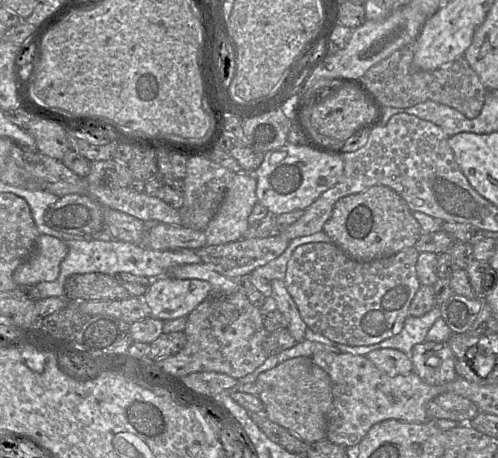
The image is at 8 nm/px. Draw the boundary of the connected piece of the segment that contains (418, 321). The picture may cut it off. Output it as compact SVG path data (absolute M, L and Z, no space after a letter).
M435 305L429 312L422 316L408 316L402 330L377 344L366 346L347 346L339 344L342 353L366 356L370 351L381 348L392 348L410 355L413 346L426 341L426 334L434 322L441 317L439 305Z

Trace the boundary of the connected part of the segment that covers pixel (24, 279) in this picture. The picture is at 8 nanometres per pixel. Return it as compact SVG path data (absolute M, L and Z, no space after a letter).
M41 234L33 253L13 273L19 287L35 286L42 281L54 281L60 273L60 265L68 253L66 242Z

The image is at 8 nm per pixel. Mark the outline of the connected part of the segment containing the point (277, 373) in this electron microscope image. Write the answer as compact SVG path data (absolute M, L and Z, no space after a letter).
M295 357L262 372L256 382L260 386L260 399L266 416L283 426L305 442L326 439L328 415L332 408L331 379L311 357Z

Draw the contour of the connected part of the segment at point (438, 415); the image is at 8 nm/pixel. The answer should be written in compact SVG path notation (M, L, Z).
M455 393L440 394L427 405L429 420L446 419L468 423L478 413L479 409L472 401Z

